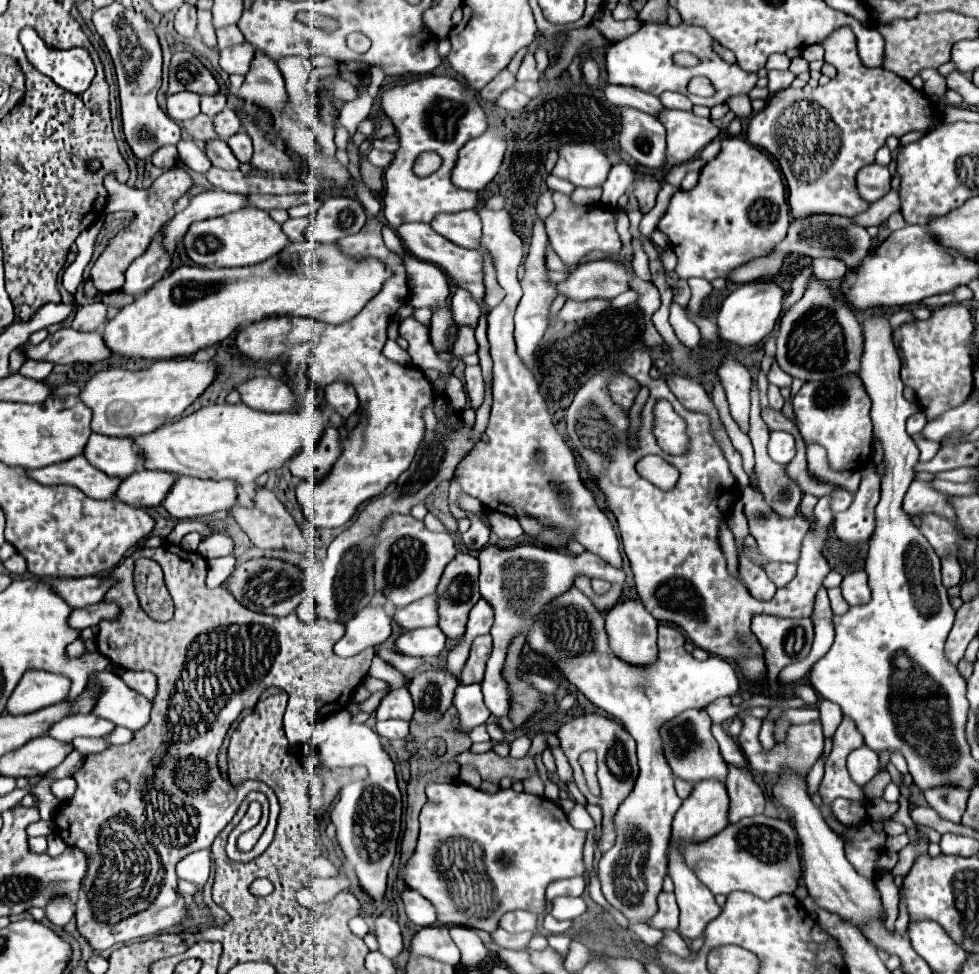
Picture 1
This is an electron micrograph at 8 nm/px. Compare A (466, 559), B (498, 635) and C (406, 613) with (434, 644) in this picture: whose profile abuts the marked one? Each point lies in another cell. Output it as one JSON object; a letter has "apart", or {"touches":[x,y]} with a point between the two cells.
{"A":{"touches":[442,632]},"B":"apart","C":{"touches":[420,627]}}

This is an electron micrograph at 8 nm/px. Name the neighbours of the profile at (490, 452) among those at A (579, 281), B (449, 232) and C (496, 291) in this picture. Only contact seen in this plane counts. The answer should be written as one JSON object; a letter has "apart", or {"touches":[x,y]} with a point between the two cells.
{"A":"apart","B":{"touches":[481,227]},"C":{"touches":[495,278]}}

